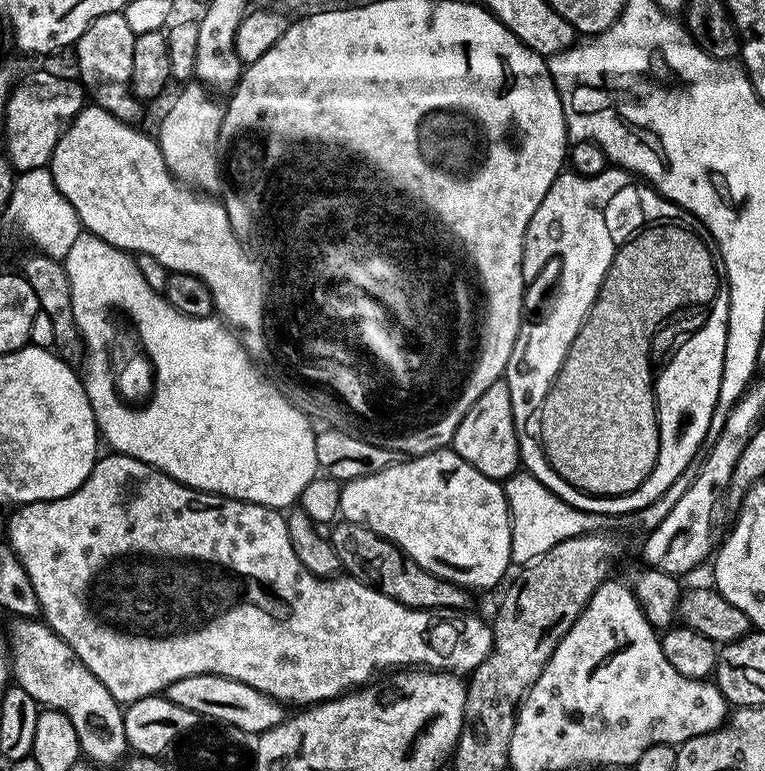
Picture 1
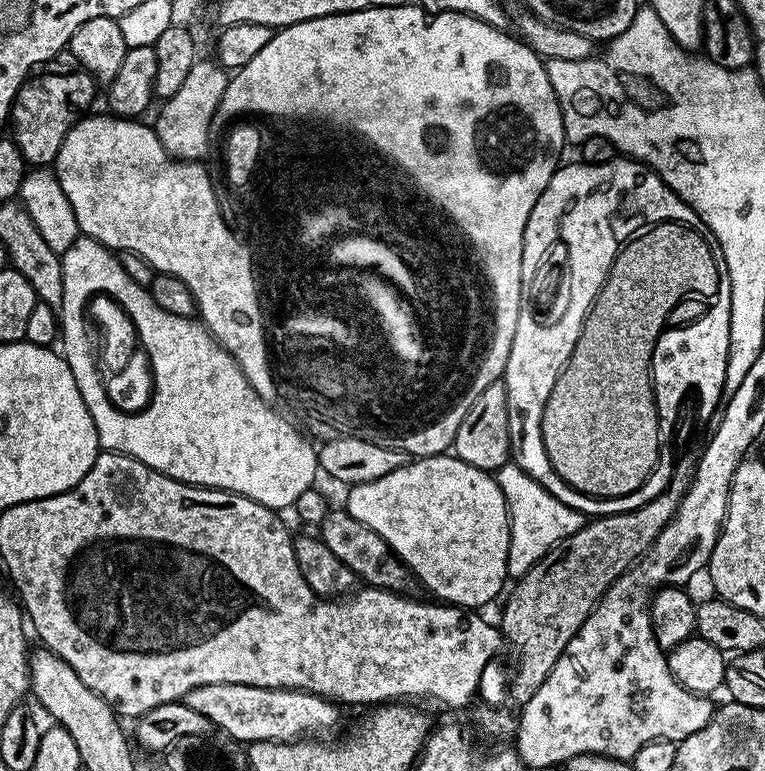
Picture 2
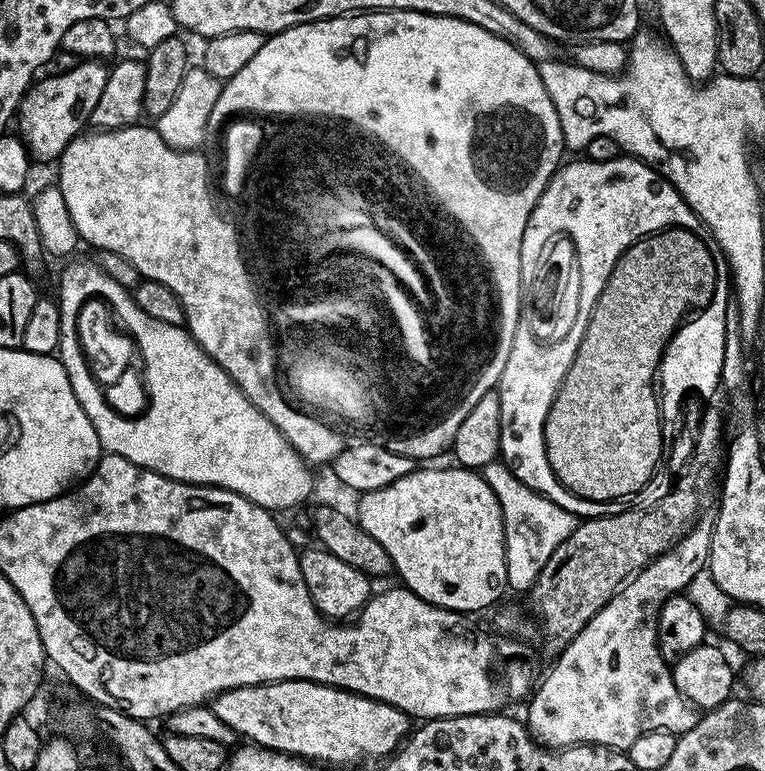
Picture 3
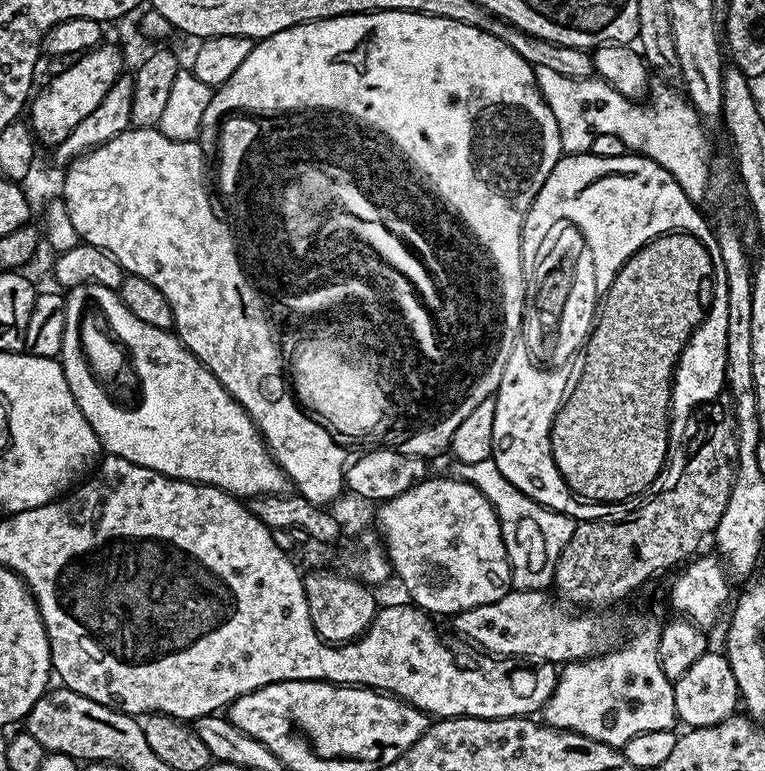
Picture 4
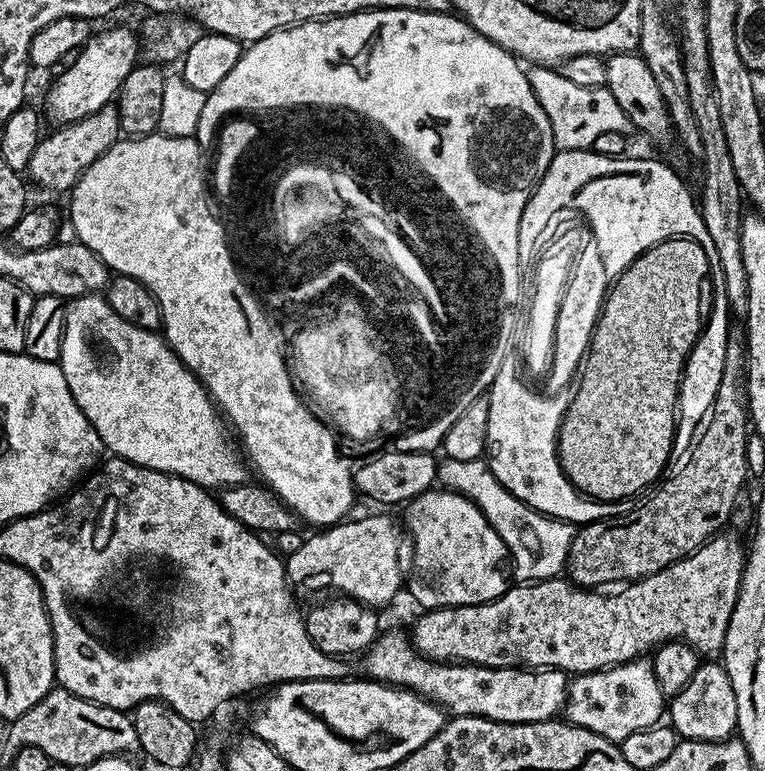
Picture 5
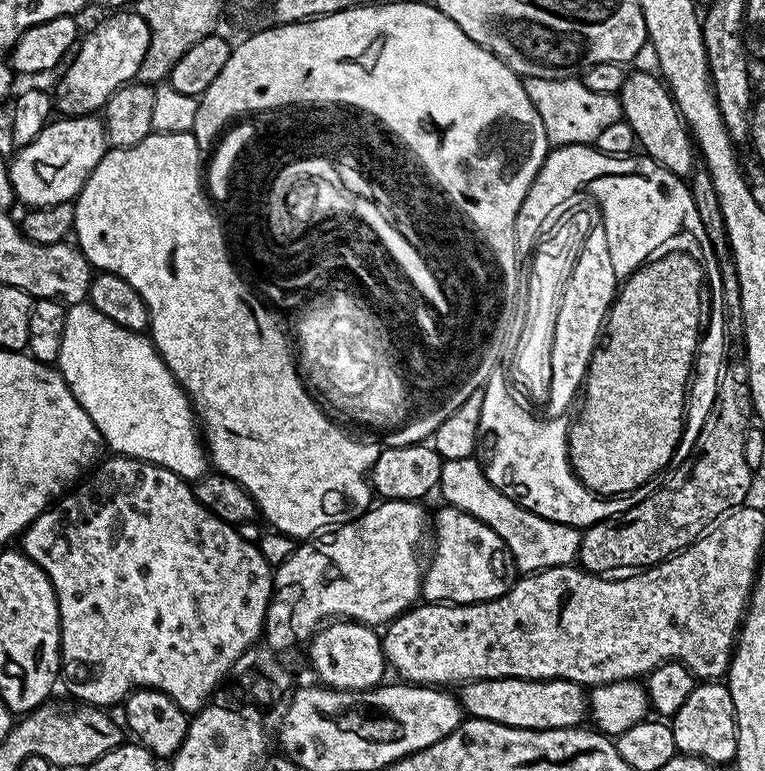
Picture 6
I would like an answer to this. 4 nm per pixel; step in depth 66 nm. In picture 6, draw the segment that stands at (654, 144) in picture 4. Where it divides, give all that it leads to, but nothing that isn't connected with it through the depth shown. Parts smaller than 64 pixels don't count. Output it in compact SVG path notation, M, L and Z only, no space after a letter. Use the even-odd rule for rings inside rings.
M527 78L524 80L524 89L530 102L534 102L534 110L538 110L538 118L542 118L542 126L546 126L546 138L552 146L591 145L598 138L598 134L606 130L606 126L610 126L622 116L620 102L616 96L586 90L584 81L580 78Z

